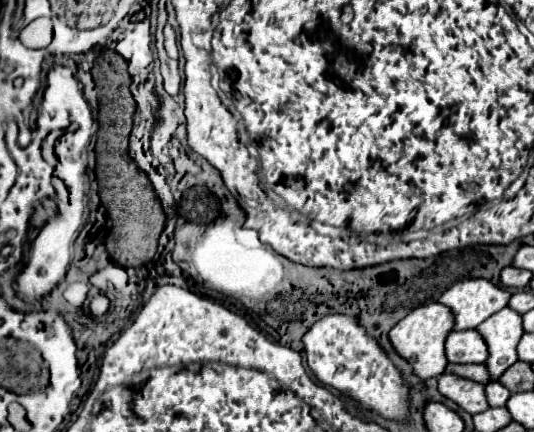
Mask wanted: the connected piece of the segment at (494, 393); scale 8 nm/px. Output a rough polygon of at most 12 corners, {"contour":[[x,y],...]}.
{"contour":[[499,382],[485,386],[489,406],[505,406],[511,392]]}

